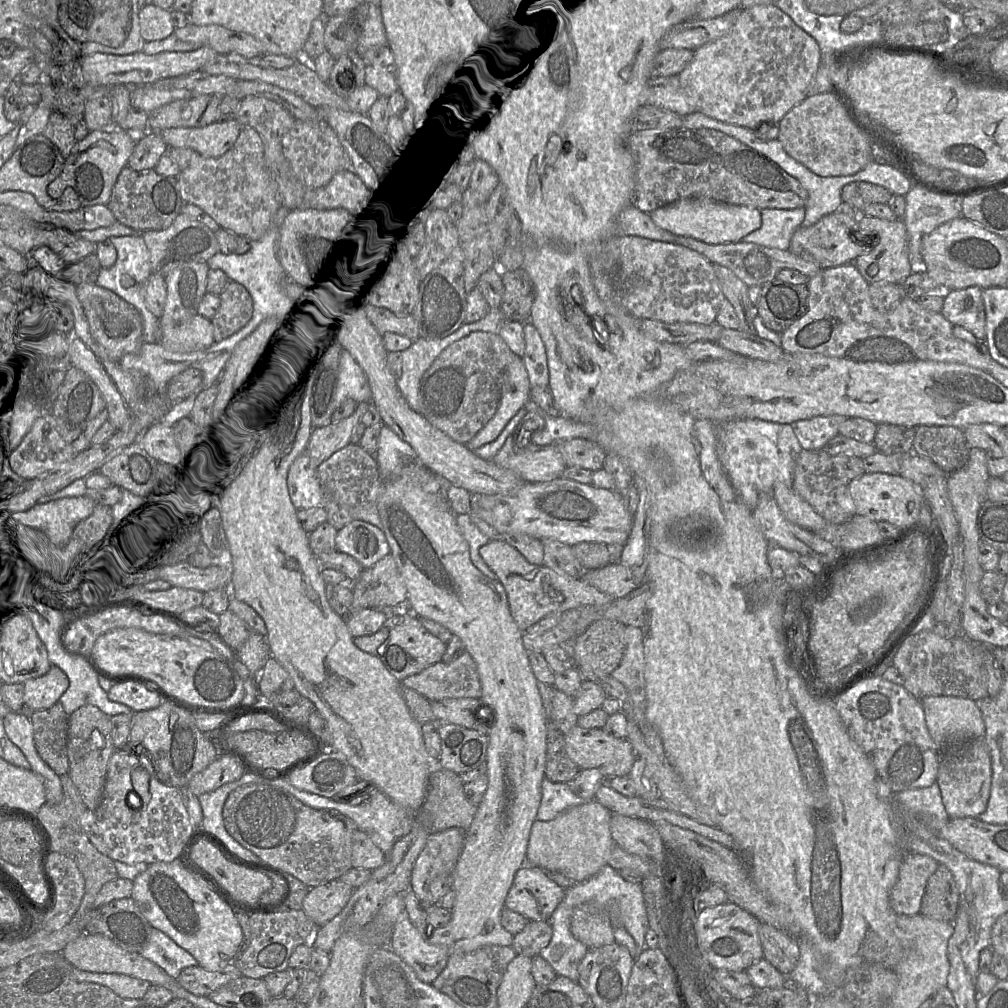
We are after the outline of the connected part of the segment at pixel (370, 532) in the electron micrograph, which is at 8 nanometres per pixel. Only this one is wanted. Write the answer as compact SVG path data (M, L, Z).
M353 521L337 532L336 550L352 556L364 569L390 553L384 532L365 521Z

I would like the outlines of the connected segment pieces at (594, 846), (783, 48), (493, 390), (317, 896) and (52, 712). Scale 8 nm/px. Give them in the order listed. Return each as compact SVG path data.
M593 800L571 807L551 820L535 820L527 845L525 864L558 872L575 882L586 880L607 865L616 845L611 836L612 812Z
M776 4L745 8L725 36L694 50L691 62L678 74L680 86L698 113L718 121L756 130L762 123L778 124L809 93L824 56L818 42Z
M473 331L451 343L422 376L418 413L456 443L467 444L494 415L501 397L507 367L514 356L498 333Z
M339 878L312 887L303 899L302 908L316 927L321 927L338 915L355 889Z
M61 702L30 716L35 748L41 759L59 776L69 771L67 755L68 718Z

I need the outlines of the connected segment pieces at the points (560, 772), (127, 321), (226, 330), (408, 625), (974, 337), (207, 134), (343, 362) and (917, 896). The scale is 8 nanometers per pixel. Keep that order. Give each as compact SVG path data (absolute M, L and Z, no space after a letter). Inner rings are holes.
M547 721L546 726L545 777L552 782L568 783L579 767L567 756L564 735L558 727L552 721Z
M98 285L80 290L80 298L85 311L89 330L93 339L112 358L121 359L124 354L137 353L143 340L143 321L140 312L110 290Z
M230 281L220 297L220 306L211 319L214 340L219 342L242 329L252 318L253 298L249 290L237 281Z
M410 611L392 613L376 633L356 637L354 643L361 650L379 658L390 674L399 681L442 661L447 646L427 631L420 618Z
M978 286L949 290L940 312L953 325L955 337L975 345L986 337L982 290Z
M233 119L204 127L169 128L159 134L169 148L190 148L204 157L217 158L232 148L242 128L237 119Z
M340 351L337 379L333 384L332 399L329 404L330 411L335 411L347 399L353 399L357 403L371 402L371 389L357 361Z
M909 853L905 856L889 896L890 906L898 915L920 914L928 880L938 866L928 855Z

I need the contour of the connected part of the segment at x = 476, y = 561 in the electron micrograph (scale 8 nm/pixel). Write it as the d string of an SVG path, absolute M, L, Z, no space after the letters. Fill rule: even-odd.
M457 514L456 523L462 536L469 544L473 565L488 578L497 580L496 575L479 554L481 546L488 543L490 539L497 538L498 533L495 528L473 514Z

